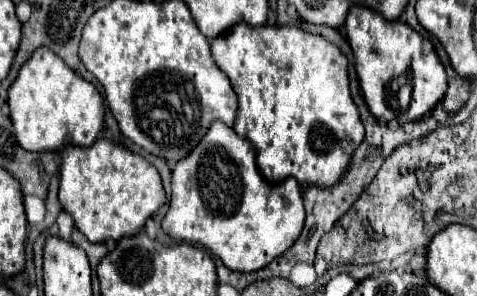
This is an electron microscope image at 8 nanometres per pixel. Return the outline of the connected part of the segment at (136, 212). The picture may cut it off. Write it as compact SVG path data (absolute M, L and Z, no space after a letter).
M98 138L90 148L66 146L62 150L60 198L62 208L72 214L76 228L90 242L134 236L166 202L158 170L142 156L104 138Z

